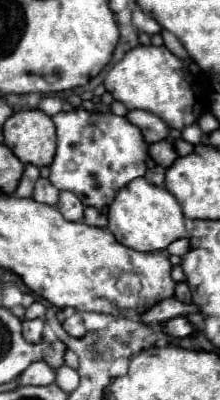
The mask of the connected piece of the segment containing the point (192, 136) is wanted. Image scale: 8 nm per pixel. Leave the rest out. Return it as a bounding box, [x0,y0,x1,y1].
[181,123,203,145]

